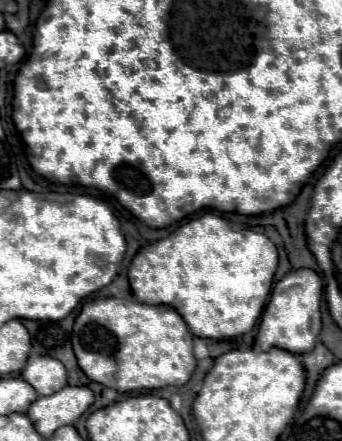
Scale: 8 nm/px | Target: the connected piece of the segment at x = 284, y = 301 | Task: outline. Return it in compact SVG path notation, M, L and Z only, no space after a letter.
M312 269L290 271L272 289L270 303L266 305L262 319L260 319L256 345L262 351L268 351L270 347L280 347L280 349L286 349L294 355L302 355L306 351L312 351L314 343L318 339L318 333L322 329L320 299L322 299L322 281Z

